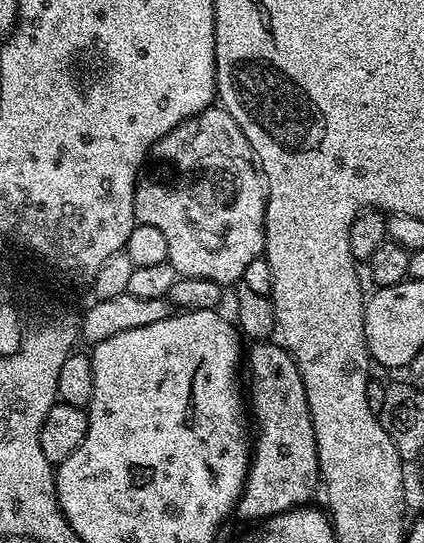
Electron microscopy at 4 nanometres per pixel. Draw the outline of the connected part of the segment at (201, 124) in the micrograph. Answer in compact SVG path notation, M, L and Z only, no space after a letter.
M214 104L167 132L149 149L149 157L137 176L133 217L140 224L159 228L167 240L167 261L183 278L215 280L222 288L240 283L251 260L265 253L265 183L255 165L253 149L235 120Z

